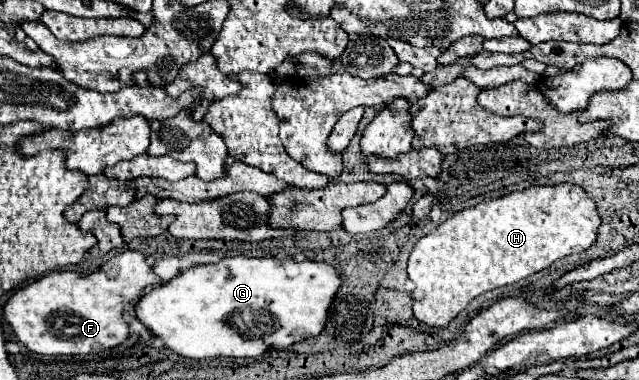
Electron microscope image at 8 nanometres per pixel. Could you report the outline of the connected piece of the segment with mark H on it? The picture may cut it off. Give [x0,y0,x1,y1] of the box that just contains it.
[408,183,600,327]

